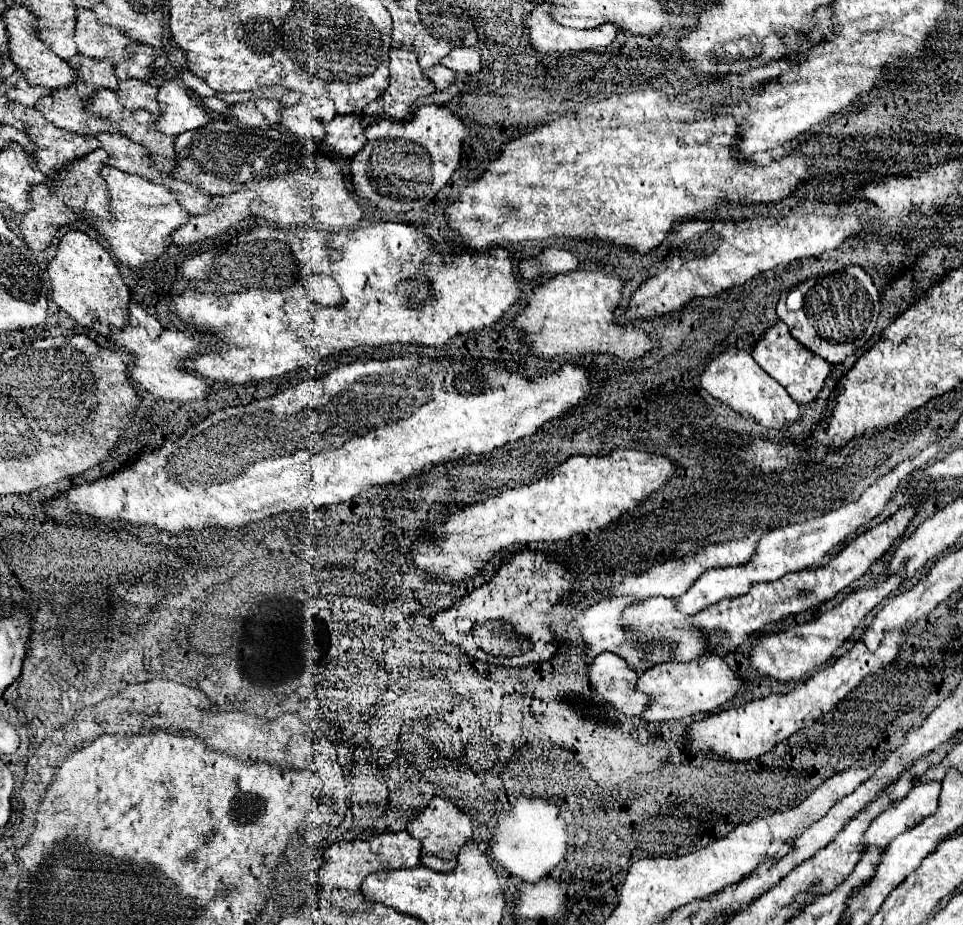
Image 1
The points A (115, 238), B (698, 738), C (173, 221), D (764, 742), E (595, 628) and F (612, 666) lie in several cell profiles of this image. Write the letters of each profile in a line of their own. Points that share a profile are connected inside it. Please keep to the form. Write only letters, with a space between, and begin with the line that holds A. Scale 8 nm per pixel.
A C
B D
E
F

